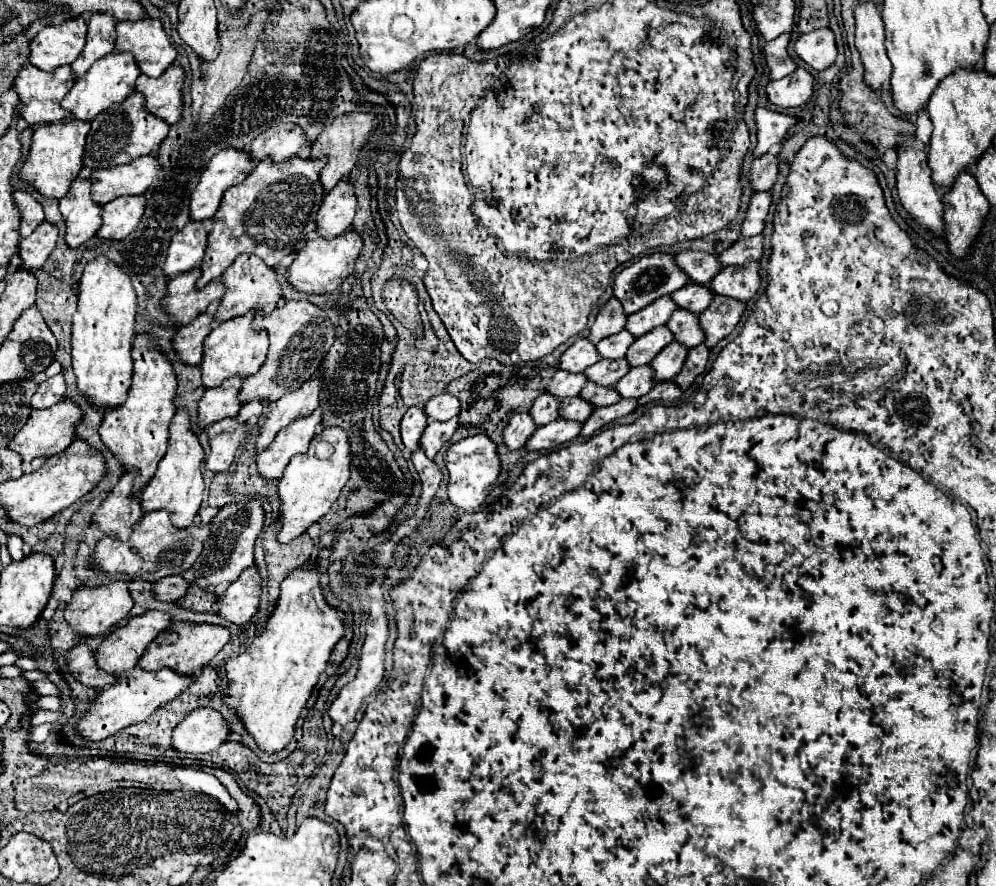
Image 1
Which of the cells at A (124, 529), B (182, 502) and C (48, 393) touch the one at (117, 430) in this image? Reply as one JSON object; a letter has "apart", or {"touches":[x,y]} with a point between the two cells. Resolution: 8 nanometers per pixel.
{"A":{"touches":[133,482]},"B":{"touches":[164,452]},"C":"apart"}

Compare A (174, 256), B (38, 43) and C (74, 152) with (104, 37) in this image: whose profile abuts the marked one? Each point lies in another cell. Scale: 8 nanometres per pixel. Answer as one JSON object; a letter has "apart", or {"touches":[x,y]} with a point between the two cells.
{"A":"apart","B":{"touches":[84,45]},"C":"apart"}

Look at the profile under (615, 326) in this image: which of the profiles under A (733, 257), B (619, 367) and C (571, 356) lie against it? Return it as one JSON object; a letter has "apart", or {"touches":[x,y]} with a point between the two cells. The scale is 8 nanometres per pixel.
{"A":"apart","B":"apart","C":{"touches":[590,340]}}

